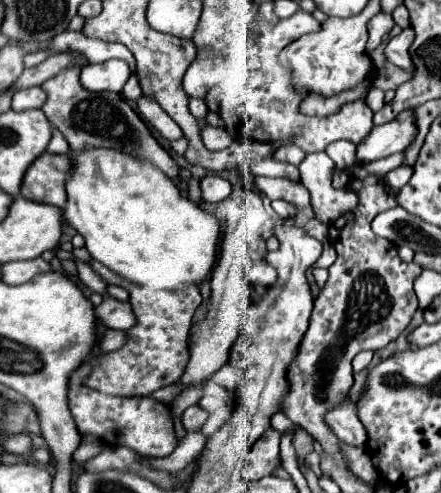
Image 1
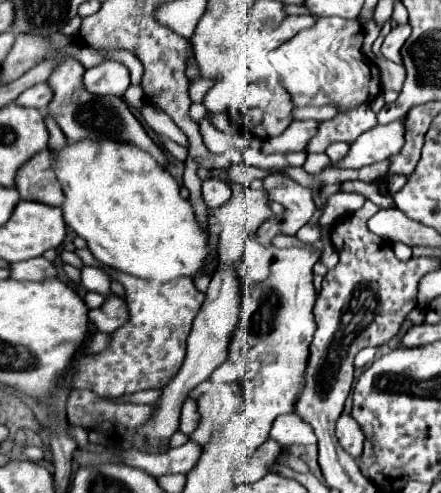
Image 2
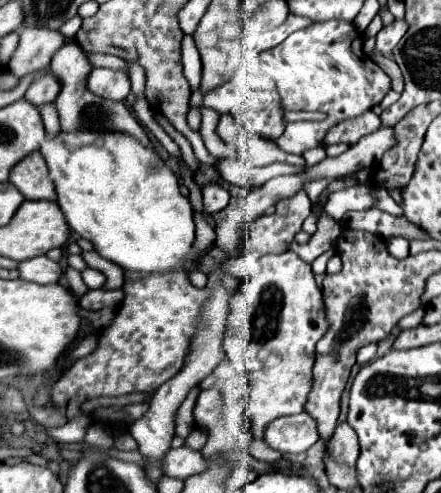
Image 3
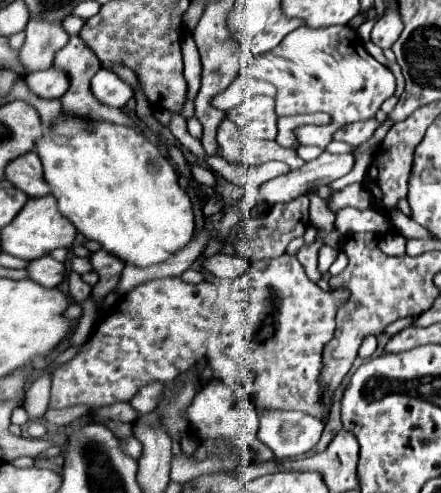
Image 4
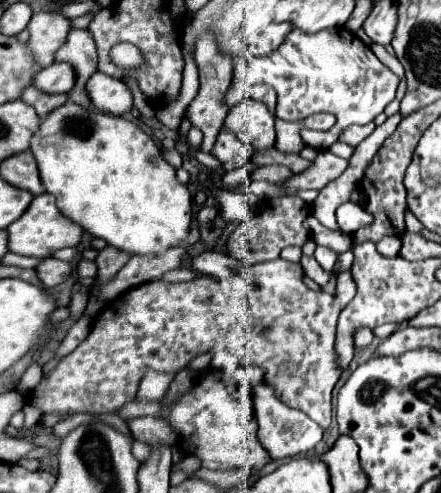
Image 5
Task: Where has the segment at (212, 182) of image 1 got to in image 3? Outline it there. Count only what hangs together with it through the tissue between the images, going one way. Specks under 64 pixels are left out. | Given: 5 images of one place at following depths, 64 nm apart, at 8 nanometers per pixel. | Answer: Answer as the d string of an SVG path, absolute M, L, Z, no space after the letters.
M206 184L202 188L202 196L204 196L204 210L208 214L222 210L230 200L228 190L224 186L220 186L220 184Z

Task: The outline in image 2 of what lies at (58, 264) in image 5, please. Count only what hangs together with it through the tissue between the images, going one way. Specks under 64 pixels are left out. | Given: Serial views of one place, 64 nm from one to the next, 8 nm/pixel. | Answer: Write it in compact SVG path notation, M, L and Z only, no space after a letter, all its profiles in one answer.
M32 258L26 262L10 264L10 278L12 280L44 280L56 276L56 268L46 258Z

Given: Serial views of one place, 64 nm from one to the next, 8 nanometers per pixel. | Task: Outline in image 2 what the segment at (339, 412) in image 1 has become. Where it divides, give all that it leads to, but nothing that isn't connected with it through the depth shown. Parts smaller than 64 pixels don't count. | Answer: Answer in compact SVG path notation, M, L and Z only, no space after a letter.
M340 414L340 418L336 420L336 436L346 452L350 452L352 456L360 456L364 434L360 432L360 426L350 414Z

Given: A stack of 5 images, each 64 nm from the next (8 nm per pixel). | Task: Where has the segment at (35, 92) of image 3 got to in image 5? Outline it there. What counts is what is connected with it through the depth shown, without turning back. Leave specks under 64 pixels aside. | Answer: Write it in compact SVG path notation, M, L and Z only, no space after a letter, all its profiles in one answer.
M54 62L52 66L40 70L32 78L32 86L46 94L68 94L72 90L74 80L76 80L76 74L72 72L70 64Z

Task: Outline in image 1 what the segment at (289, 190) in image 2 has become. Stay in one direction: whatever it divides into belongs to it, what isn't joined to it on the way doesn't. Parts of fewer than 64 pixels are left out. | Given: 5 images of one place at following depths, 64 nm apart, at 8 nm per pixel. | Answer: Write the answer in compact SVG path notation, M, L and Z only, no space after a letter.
M256 176L254 184L270 200L282 198L282 200L288 200L288 202L296 204L298 206L296 224L306 224L312 218L312 208L308 204L308 192L306 192L306 188L300 182L292 182L292 180L284 180L284 178Z

